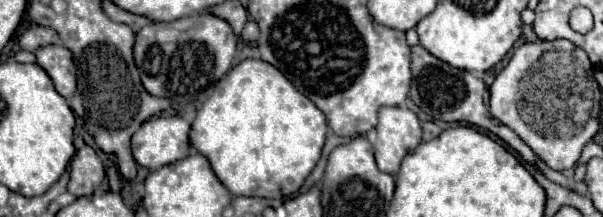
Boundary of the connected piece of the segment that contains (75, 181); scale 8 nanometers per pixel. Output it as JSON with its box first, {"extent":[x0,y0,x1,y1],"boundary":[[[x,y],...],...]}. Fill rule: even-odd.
{"extent":[69,146,105,196],"boundary":[[[83,146],[75,152],[71,160],[71,180],[69,180],[69,192],[75,196],[87,196],[93,194],[93,190],[103,182],[105,168],[101,158],[91,146]]]}

